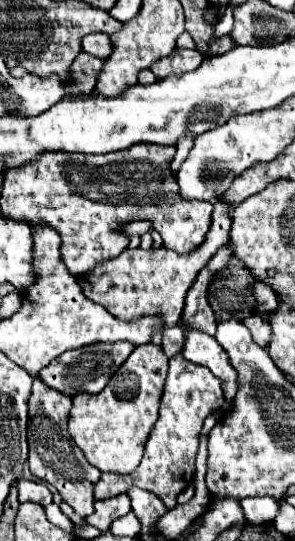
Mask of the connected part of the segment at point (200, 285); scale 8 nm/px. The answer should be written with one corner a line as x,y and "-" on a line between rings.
227,245
223,249
219,249
219,253
215,253
215,259
211,259
207,263
207,267
199,273
199,277
195,279
195,283
191,285
189,293
187,293
187,303
185,303
185,311
181,321
185,321
191,329
199,329
207,335
215,335
215,315
213,309
207,303
207,285
213,281
213,275
217,275
227,263
229,263
231,253
227,253

